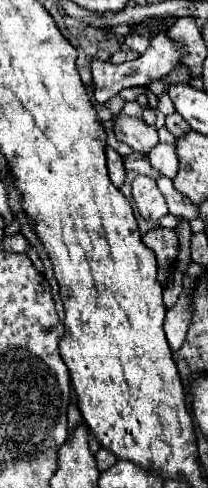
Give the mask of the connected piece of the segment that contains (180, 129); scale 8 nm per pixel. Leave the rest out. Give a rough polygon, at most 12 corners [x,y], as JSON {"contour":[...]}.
{"contour":[[177,112],[167,116],[169,132],[175,138],[191,130],[189,124]]}

